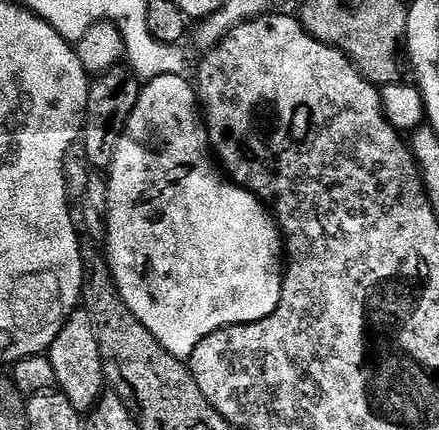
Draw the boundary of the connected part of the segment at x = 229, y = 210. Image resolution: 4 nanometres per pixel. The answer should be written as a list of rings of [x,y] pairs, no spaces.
[[[161,75],[146,82],[140,88],[137,107],[133,107],[133,115],[129,115],[129,123],[121,135],[121,143],[117,143],[117,155],[113,155],[113,163],[107,177],[109,203],[105,234],[107,267],[111,270],[111,277],[115,280],[121,299],[129,307],[129,311],[133,311],[133,315],[137,315],[139,322],[151,332],[153,339],[157,339],[157,343],[161,343],[161,347],[165,347],[165,351],[169,351],[178,361],[190,359],[201,339],[213,335],[218,329],[224,329],[226,325],[248,325],[273,315],[281,299],[285,268],[285,242],[281,236],[278,220],[273,216],[272,210],[255,194],[242,185],[236,185],[221,172],[213,156],[207,126],[201,116],[196,86],[192,82],[190,85],[187,80],[186,76]]]

